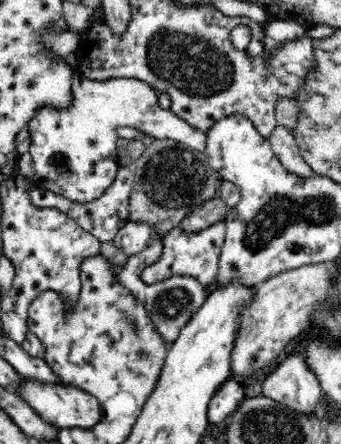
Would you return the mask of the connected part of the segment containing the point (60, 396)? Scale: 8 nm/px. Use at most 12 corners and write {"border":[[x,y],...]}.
{"border":[[22,377],[18,394],[46,423],[94,427],[97,397]]}

